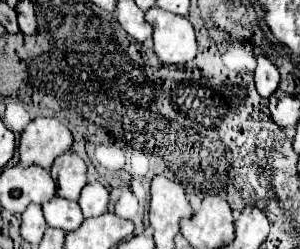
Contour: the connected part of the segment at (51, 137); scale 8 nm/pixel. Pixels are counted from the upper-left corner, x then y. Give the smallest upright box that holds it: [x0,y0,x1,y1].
[19,118,73,168]

